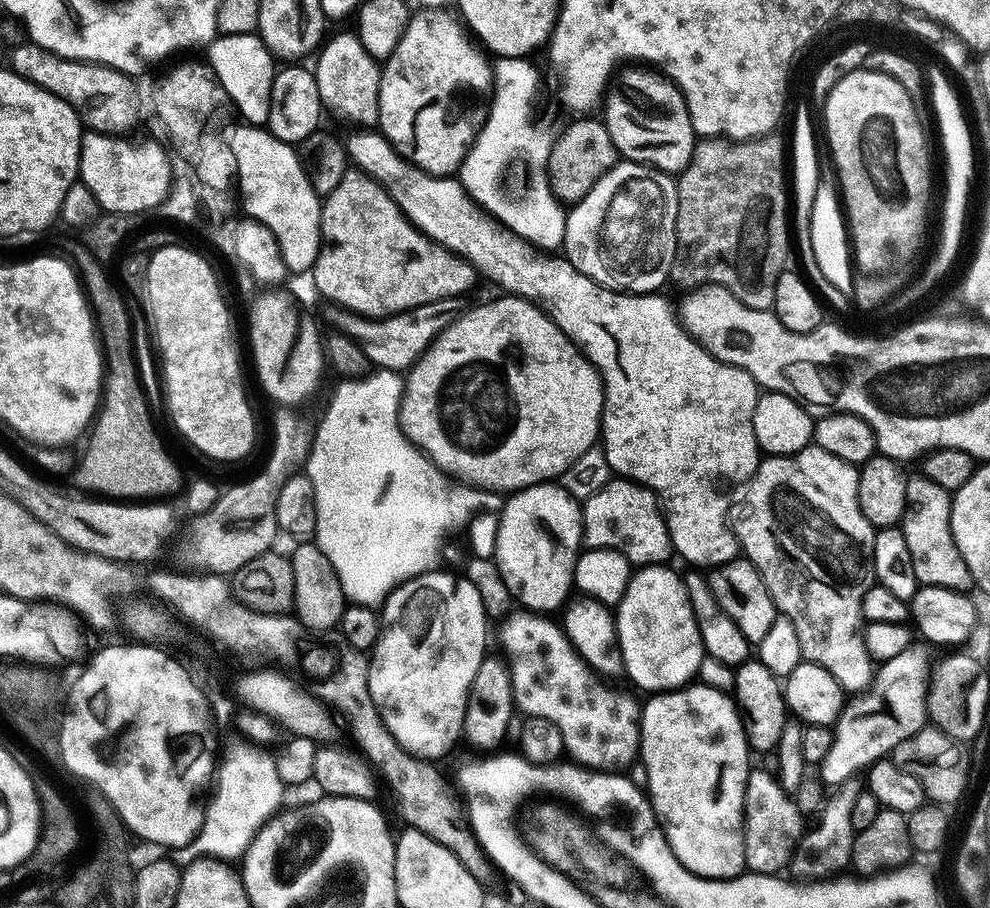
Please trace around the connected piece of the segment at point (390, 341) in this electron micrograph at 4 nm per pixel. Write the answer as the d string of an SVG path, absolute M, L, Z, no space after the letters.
M451 296L445 300L435 300L417 308L409 308L407 312L379 318L360 316L346 308L332 306L329 307L328 320L336 327L333 329L337 333L348 336L359 344L377 369L403 373L416 363L416 359L428 349L438 333L446 330L446 326L453 324L457 316L465 311L464 302L463 299Z

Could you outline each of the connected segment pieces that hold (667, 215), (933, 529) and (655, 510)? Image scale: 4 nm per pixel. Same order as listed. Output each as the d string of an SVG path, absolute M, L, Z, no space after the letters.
M621 159L616 163L610 171L602 174L602 178L598 178L598 182L594 182L594 186L590 190L590 194L586 194L577 204L571 205L566 212L566 230L564 231L564 243L562 245L563 255L572 265L582 274L586 274L590 278L594 278L594 282L598 282L602 286L612 288L616 292L627 292L629 294L652 294L665 283L669 283L672 275L672 263L674 262L674 254L676 253L676 219L678 218L678 194L676 193L676 180L669 173L659 172L656 168L651 168L649 164L640 164L637 160Z
M923 474L908 476L906 486L907 508L904 509L902 531L906 538L906 547L910 550L910 559L914 562L914 574L917 585L938 586L946 590L967 593L973 587L970 566L954 542L950 526L952 496L938 482L932 482Z
M612 478L602 490L588 497L582 504L582 519L584 522L583 543L588 548L613 548L618 550L633 566L647 566L649 564L664 564L673 559L672 543L668 527L664 521L664 513L659 500L644 484L635 484L633 480Z

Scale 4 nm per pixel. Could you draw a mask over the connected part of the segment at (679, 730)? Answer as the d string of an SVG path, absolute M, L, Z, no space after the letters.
M693 682L683 688L677 688L670 692L658 692L647 697L642 704L640 714L640 751L638 753L639 763L644 763L644 772L648 775L646 783L646 795L652 801L652 809L656 812L656 819L660 821L664 836L672 848L672 853L690 870L695 876L704 876L708 880L732 880L735 876L745 871L744 866L744 795L746 794L746 782L750 765L748 756L750 749L748 739L744 733L744 727L740 721L740 710L736 707L736 701L729 693L719 692L710 686L699 682Z

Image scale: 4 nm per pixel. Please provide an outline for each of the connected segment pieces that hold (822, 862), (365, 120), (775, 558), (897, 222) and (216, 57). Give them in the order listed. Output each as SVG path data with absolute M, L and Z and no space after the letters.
M853 778L844 781L835 789L836 792L827 797L823 808L818 813L820 821L816 824L816 829L809 831L800 840L795 854L792 856L790 872L793 877L801 881L823 880L835 877L845 867L846 869L852 862L852 843L856 837L856 832L852 826L852 815L854 814L854 802L860 796L862 784L859 779Z
M348 30L348 32L338 33L337 36L331 36L329 35L323 41L315 57L316 64L314 63L318 94L322 98L324 107L340 120L360 124L356 126L364 130L375 129L380 122L378 90L380 89L381 65L366 50L366 46L362 46L355 31Z
M815 446L803 448L789 456L765 455L751 478L731 493L728 505L728 527L736 536L741 553L758 570L762 582L766 582L766 590L776 604L777 613L790 618L790 622L794 622L794 630L798 634L799 644L802 645L804 660L809 660L826 670L830 670L830 674L834 674L834 678L838 678L838 682L844 687L845 693L848 694L859 694L865 688L869 688L874 675L874 661L871 654L866 650L866 642L864 641L862 625L865 623L865 619L862 614L862 594L866 594L866 590L872 588L876 579L874 538L877 529L872 527L871 522L866 518L866 514L862 514L862 506L858 502L859 477L860 473L857 465L842 462L842 458L834 458L834 454L829 454L827 450Z
M857 70L846 73L831 88L832 93L824 104L824 128L828 131L828 148L832 151L836 172L840 175L838 192L846 213L851 251L861 273L874 276L892 274L895 268L915 258L924 223L928 220L928 203L934 195L934 160L930 155L930 141L924 137L926 128L921 124L906 90L884 72Z
M247 32L246 34L220 34L211 44L207 45L206 63L214 70L218 82L222 82L222 90L226 90L231 107L236 107L236 112L241 116L243 123L248 126L264 126L268 123L270 114L270 90L278 71L277 61L272 51L260 41L259 35Z

